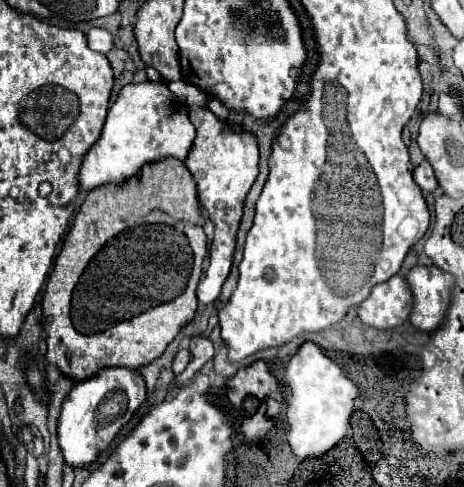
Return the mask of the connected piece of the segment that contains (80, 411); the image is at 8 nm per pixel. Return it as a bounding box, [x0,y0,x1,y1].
[58,367,146,467]

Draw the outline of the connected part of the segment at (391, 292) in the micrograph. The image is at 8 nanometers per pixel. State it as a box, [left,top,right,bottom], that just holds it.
[358,275,412,331]

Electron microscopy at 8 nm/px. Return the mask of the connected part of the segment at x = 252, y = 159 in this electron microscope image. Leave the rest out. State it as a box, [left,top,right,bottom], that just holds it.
[186,105,258,303]

